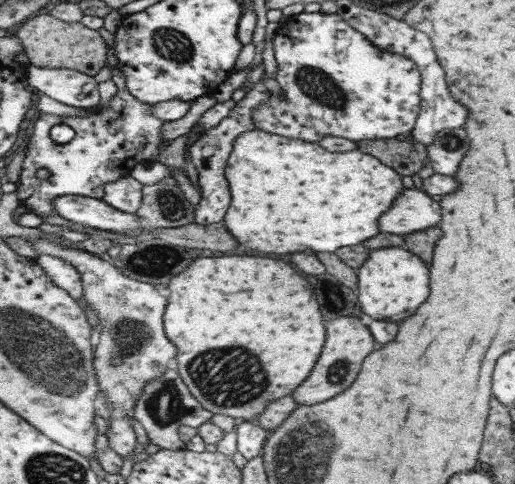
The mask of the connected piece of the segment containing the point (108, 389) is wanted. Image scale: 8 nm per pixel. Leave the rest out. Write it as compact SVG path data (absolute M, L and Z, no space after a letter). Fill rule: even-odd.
M28 240L35 255L51 255L69 263L80 276L83 301L93 309L97 324L102 327L98 334L91 364L98 383L99 392L106 396L110 417L107 417L106 436L112 452L124 458L134 447L134 431L130 425L132 408L139 400L144 384L160 377L166 370L170 359L176 355L174 345L162 333L162 311L166 297L162 297L150 283L142 283L124 277L117 267L92 255L79 247L65 246L52 240Z

